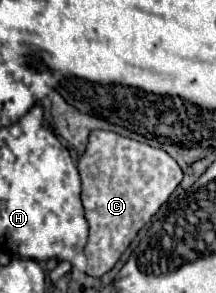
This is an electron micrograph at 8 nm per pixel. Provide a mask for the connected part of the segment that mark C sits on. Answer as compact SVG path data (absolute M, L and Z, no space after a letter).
M112 131L90 133L88 147L78 159L78 171L82 177L86 221L90 223L90 235L84 247L88 257L86 273L102 277L118 263L138 231L168 201L182 181L182 171L164 149L156 149L146 141L140 142Z

